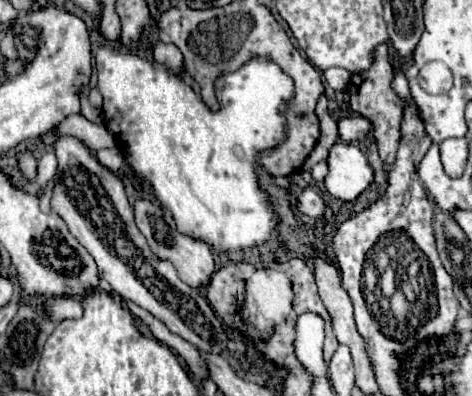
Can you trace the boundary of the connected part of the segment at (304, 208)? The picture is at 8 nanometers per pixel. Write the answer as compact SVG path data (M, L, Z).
M305 188L301 192L301 196L297 198L297 210L319 220L319 218L325 216L327 206L325 206L325 200L319 196L319 192L315 192L313 188Z

